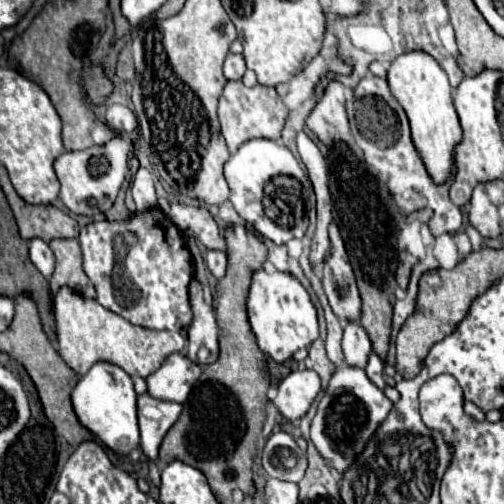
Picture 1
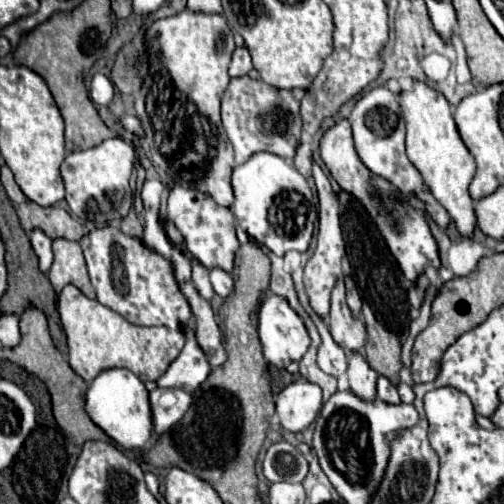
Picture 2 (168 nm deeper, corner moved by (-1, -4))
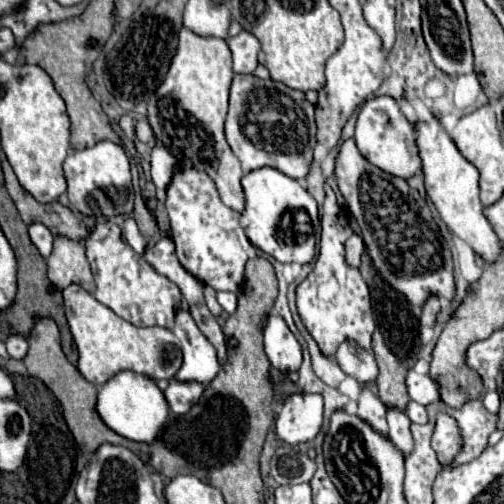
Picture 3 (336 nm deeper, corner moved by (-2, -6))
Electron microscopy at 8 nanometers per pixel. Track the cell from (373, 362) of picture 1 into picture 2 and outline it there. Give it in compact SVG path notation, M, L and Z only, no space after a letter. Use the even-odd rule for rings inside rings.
M379 376L379 380L377 380L377 396L385 404L401 404L397 388L387 378L383 378L383 376Z

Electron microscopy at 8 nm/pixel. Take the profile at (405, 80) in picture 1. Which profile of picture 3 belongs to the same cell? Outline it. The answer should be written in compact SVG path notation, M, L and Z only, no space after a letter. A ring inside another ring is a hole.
M432 116L428 122L416 122L414 124L416 134L416 146L422 160L422 172L426 180L426 192L430 200L434 202L440 218L446 222L452 234L462 238L476 254L480 254L486 262L500 256L500 240L494 234L490 222L482 214L482 202L478 198L478 170L474 164L470 164L460 150L456 148L454 140L448 136L448 132L442 128L438 116Z

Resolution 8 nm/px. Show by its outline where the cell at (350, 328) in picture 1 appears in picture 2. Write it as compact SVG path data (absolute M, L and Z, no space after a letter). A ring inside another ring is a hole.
M349 352L349 384L351 392L359 396L361 400L373 402L377 398L377 374L367 366L367 360L363 354L351 354Z

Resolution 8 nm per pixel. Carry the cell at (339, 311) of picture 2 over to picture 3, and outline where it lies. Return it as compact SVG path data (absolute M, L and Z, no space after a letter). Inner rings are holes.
M344 340L344 344L340 344L334 358L340 364L340 368L348 376L356 378L360 384L372 384L376 380L378 368L376 368L372 350L364 352L364 348L356 348L356 344L352 344L352 340Z

